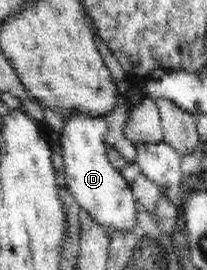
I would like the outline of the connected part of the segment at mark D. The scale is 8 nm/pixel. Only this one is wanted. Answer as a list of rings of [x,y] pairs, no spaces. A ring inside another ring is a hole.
[[[72,114],[63,121],[60,153],[66,172],[64,187],[74,195],[80,209],[86,210],[95,223],[106,230],[110,239],[113,238],[114,232],[131,232],[138,227],[138,199],[132,193],[129,183],[112,167],[108,159],[108,144],[105,141],[107,118],[86,118],[80,114]]]

